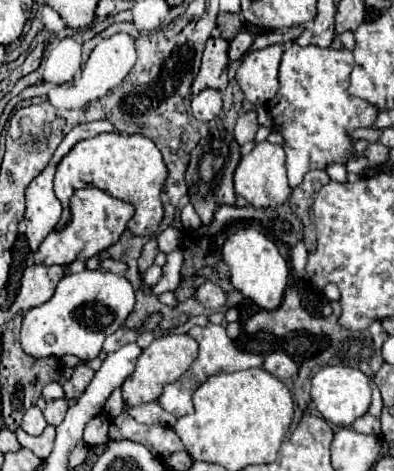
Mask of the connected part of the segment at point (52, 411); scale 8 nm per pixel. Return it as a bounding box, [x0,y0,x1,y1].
[43,398,68,426]

